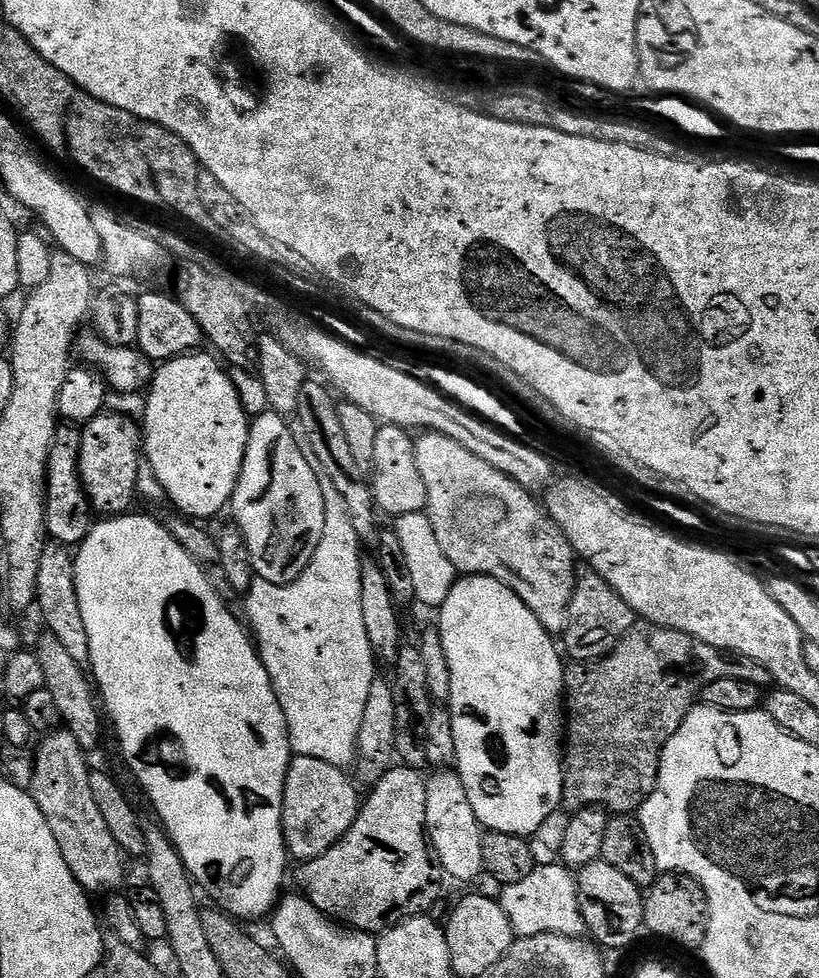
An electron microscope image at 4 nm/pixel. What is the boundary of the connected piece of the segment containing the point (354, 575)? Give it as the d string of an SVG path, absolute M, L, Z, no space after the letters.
M317 471L316 477L322 486L322 502L326 506L326 526L322 530L322 542L318 542L318 550L310 558L306 570L292 584L271 584L259 578L253 579L252 585L248 588L246 599L248 604L248 621L251 635L254 637L254 643L260 653L260 661L266 666L270 674L270 682L278 702L282 706L282 714L286 714L286 726L288 727L288 741L292 747L293 753L306 758L322 758L322 762L330 762L330 766L338 766L347 769L356 758L356 739L358 738L358 726L362 726L362 710L366 710L366 698L370 698L370 686L378 679L378 661L372 655L370 638L366 638L366 625L362 622L362 555L360 556L360 547L362 541L360 536L354 530L350 514L346 510L346 501L342 499L342 494L326 478L326 474Z

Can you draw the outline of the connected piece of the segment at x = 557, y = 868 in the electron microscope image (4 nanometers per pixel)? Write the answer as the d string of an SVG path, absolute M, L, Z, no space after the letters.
M557 862L535 868L522 882L501 887L499 902L510 918L510 926L517 937L538 934L562 934L563 936L585 935L584 919L578 902L578 886L573 869Z

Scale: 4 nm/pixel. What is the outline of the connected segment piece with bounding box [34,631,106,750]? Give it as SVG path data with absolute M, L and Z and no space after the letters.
M45 631L43 635L44 637L34 645L34 651L38 662L42 662L44 686L50 690L50 694L57 702L63 727L70 734L74 734L74 738L78 738L78 742L84 749L92 750L100 744L104 724L106 728L106 720L102 715L93 681L86 670L78 666L78 662L74 662L74 658L62 646L62 642L58 642L58 638L52 632Z

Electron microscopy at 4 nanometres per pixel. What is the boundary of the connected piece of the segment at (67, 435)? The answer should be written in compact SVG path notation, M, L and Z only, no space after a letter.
M57 427L48 448L48 474L44 493L44 526L55 543L79 546L92 530L94 513L80 481L80 428Z

